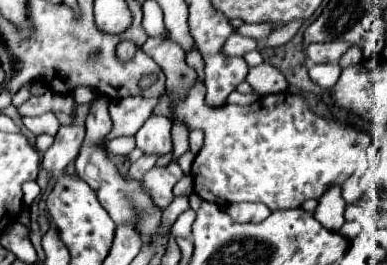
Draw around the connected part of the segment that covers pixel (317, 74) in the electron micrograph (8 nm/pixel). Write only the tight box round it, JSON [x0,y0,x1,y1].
[310,63,340,89]

